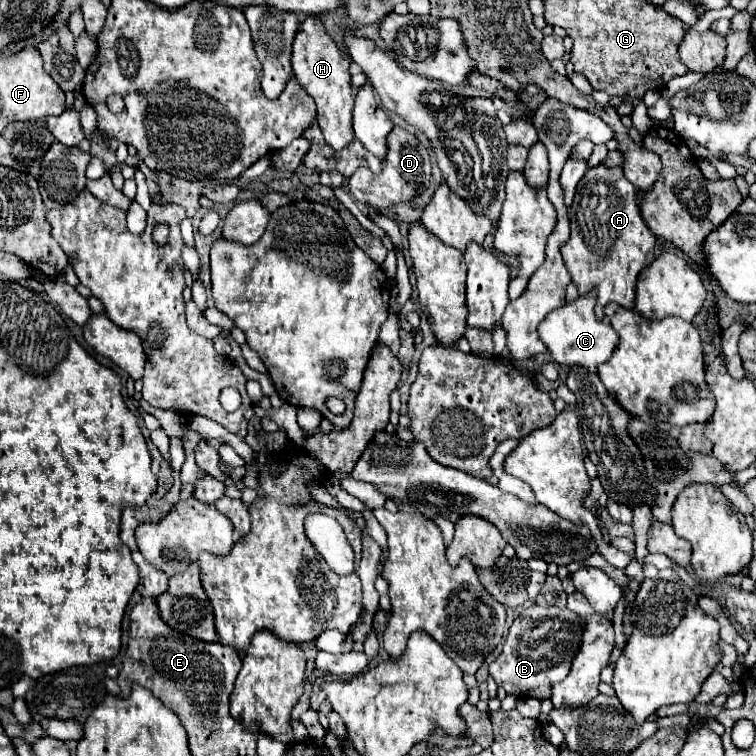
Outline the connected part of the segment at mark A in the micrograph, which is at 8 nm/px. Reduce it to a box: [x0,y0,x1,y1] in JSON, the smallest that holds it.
[562,164,656,320]

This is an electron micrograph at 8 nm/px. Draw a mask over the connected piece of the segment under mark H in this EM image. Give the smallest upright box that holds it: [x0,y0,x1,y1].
[292,14,354,150]

